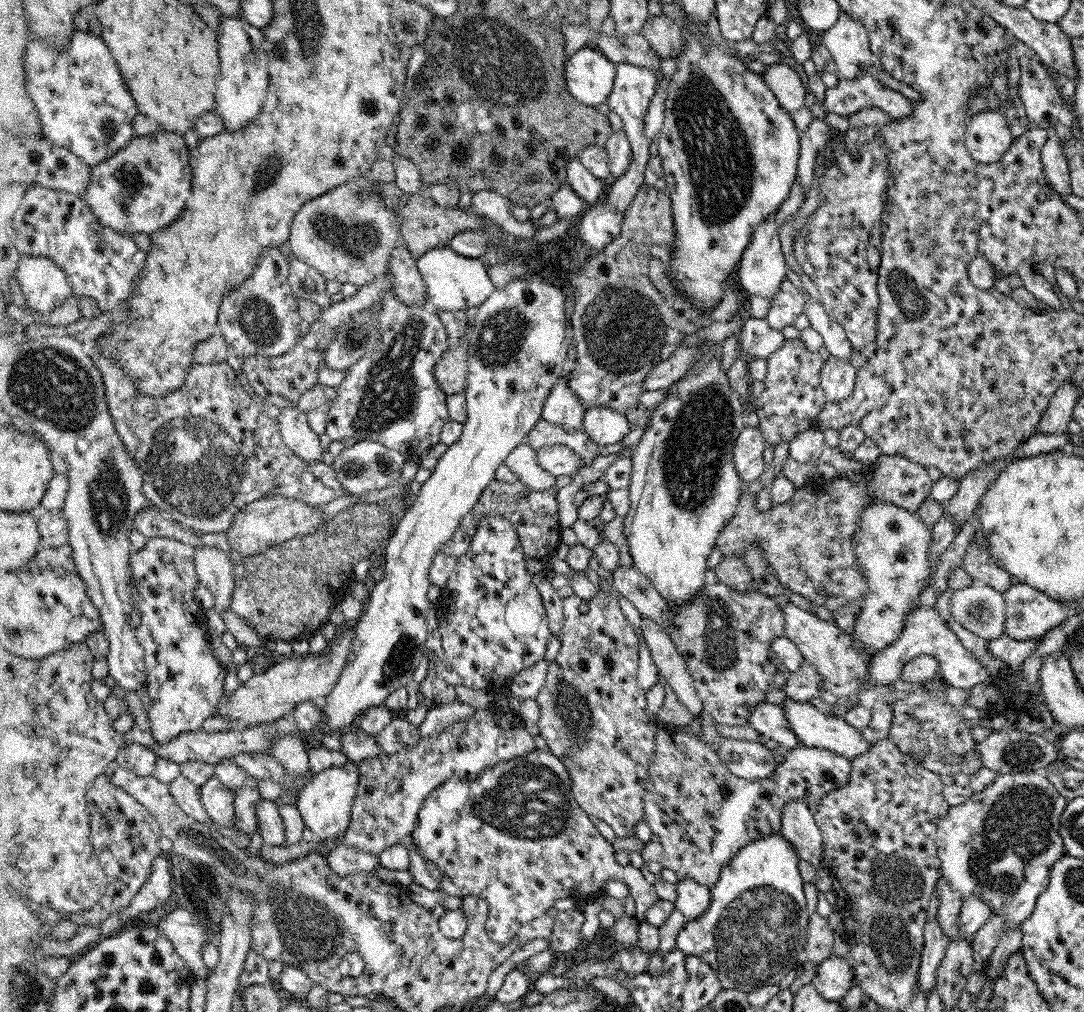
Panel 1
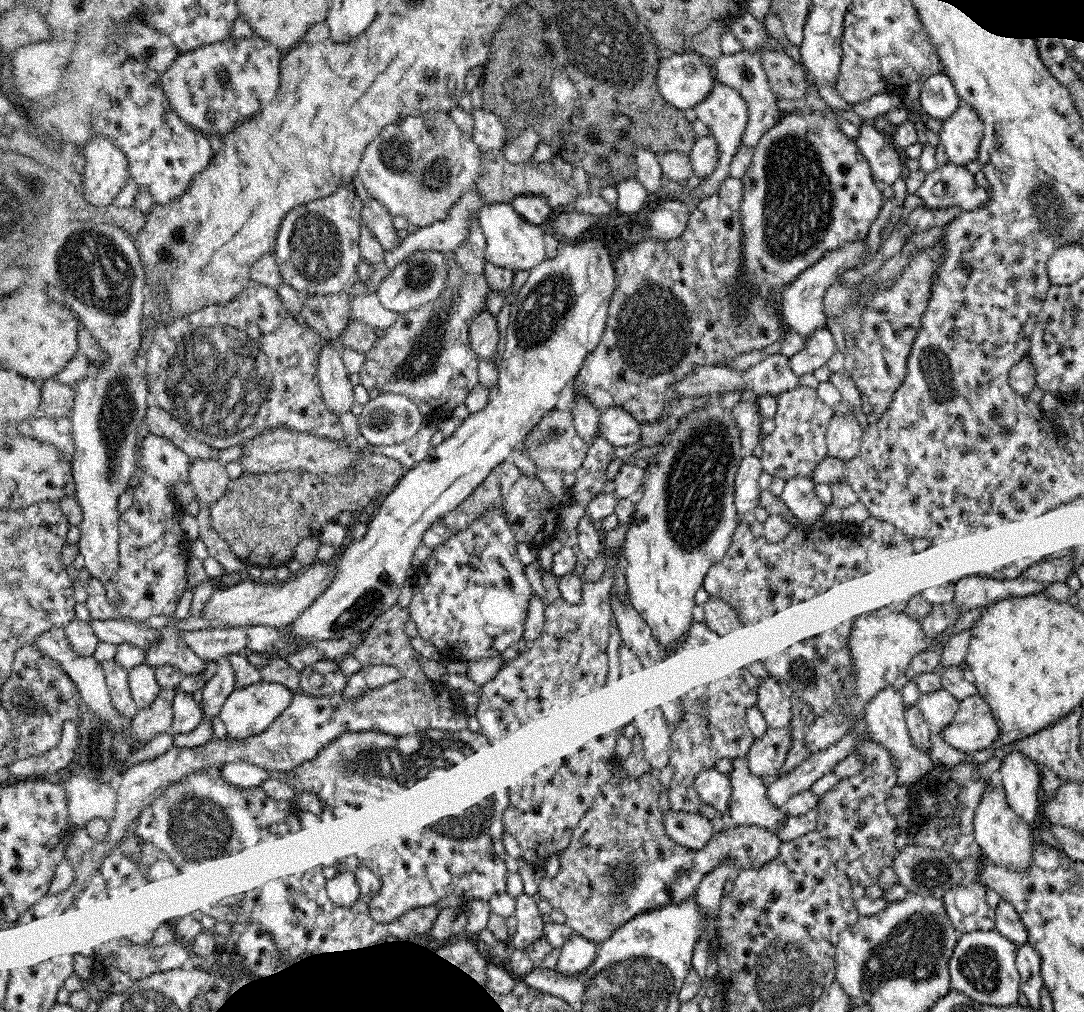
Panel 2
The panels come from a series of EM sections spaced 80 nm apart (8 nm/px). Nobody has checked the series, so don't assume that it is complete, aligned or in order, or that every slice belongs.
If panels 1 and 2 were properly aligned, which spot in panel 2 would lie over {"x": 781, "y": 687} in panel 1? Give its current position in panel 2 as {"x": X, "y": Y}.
{"x": 741, "y": 761}

